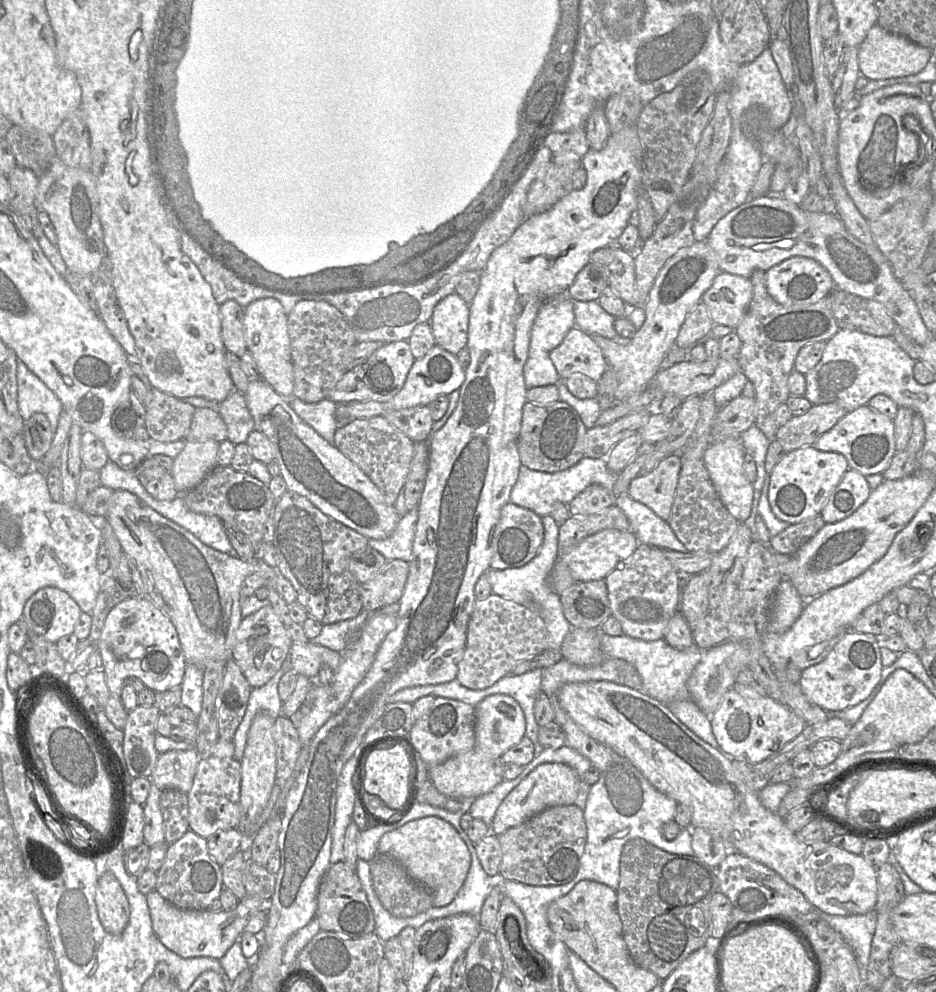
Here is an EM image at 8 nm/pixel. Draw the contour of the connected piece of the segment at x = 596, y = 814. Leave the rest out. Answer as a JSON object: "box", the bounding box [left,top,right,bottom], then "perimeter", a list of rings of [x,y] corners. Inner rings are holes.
{"box":[542,665,692,886],"perimeter":[[[554,665],[544,668],[542,671],[542,693],[548,697],[554,710],[554,722],[561,727],[565,734],[565,746],[568,746],[585,756],[591,762],[592,766],[595,766],[600,773],[598,781],[590,788],[586,806],[583,810],[584,820],[587,827],[587,840],[584,853],[580,859],[579,869],[576,876],[573,878],[575,879],[573,882],[580,882],[582,880],[589,879],[589,876],[599,876],[599,880],[600,878],[607,878],[607,880],[614,882],[614,886],[619,886],[619,863],[621,851],[629,840],[640,838],[660,848],[661,850],[663,849],[670,853],[686,855],[688,852],[672,852],[666,848],[675,848],[676,846],[680,847],[680,845],[682,845],[682,847],[689,847],[688,841],[692,841],[692,836],[689,834],[687,827],[682,827],[675,840],[665,839],[662,835],[661,828],[665,823],[674,820],[678,803],[674,799],[657,790],[627,759],[619,756],[609,747],[588,736],[561,707],[558,701],[559,690],[565,684],[577,682],[578,681],[576,681],[574,677],[559,673],[559,671],[554,669]]]}

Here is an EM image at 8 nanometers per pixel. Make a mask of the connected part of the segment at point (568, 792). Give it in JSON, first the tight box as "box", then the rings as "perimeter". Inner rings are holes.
{"box":[490,763,580,836],"perimeter":[[[546,763],[537,766],[504,798],[495,813],[490,831],[499,836],[547,808],[573,804],[578,795],[580,781],[575,770],[565,764]]]}

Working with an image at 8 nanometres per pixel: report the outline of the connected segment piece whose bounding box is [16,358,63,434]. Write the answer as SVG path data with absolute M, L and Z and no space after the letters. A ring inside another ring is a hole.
M18 358L17 361L18 407L24 420L34 413L44 414L55 433L63 406L58 397Z

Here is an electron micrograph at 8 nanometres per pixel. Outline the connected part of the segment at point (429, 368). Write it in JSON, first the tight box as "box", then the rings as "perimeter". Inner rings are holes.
{"box":[346,345,465,419],"perimeter":[[[434,345],[420,359],[416,359],[407,375],[402,389],[389,401],[352,401],[346,403],[348,419],[370,418],[381,416],[391,410],[425,406],[440,395],[448,395],[459,389],[465,379],[465,368],[461,366],[456,355]]]}

